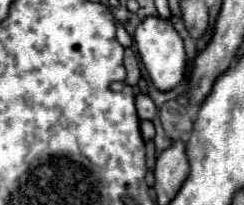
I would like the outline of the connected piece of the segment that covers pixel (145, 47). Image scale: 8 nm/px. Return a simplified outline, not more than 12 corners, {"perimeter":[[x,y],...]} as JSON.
{"perimeter":[[145,18],[135,42],[159,92],[185,76],[185,48],[169,20]]}

